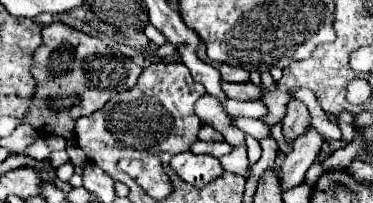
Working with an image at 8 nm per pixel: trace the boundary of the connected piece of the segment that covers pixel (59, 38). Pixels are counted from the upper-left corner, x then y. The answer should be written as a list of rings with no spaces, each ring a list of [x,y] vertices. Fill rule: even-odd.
[[[54,21],[42,29],[42,45],[34,53],[32,77],[36,89],[32,107],[26,111],[22,123],[40,129],[46,135],[60,135],[66,141],[72,141],[74,121],[102,109],[108,99],[134,87],[140,73],[142,67],[108,47],[102,39],[90,37],[62,21]]]

